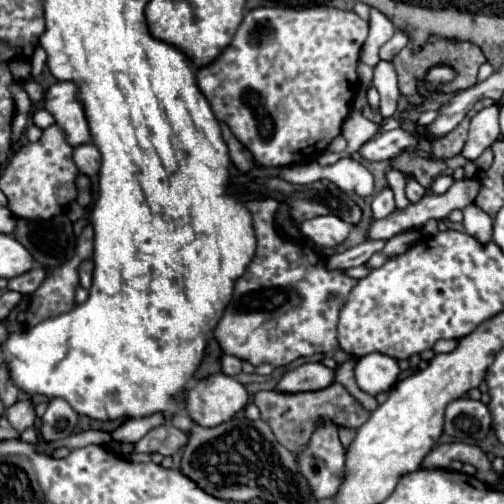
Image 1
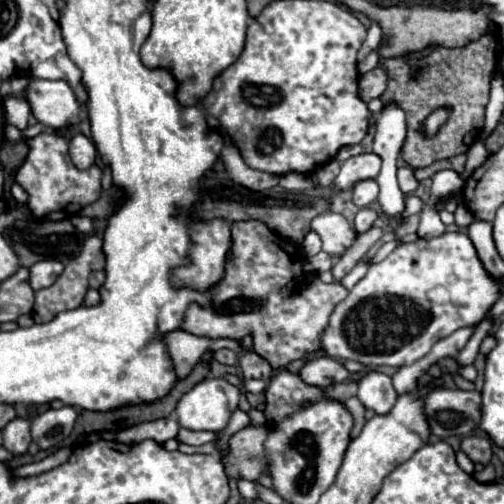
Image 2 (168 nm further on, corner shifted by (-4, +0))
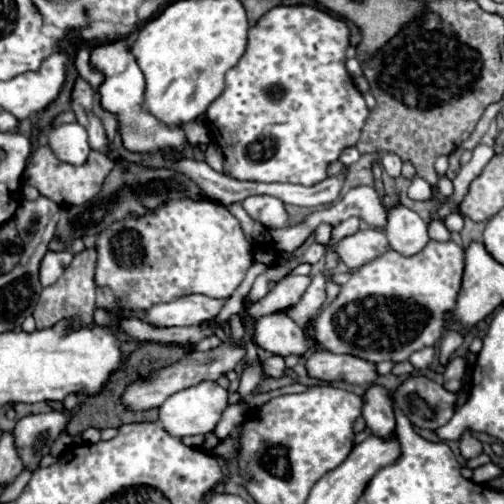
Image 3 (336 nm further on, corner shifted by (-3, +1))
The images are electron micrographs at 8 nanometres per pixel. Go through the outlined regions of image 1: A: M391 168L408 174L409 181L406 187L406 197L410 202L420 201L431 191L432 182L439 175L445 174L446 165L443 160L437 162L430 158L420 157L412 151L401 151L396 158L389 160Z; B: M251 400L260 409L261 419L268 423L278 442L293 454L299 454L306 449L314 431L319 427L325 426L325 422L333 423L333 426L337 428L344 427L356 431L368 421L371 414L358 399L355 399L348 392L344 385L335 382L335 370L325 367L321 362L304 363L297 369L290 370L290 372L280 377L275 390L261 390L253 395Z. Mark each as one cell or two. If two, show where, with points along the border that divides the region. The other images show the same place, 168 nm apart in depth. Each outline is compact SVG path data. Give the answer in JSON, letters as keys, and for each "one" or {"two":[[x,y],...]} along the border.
{"A":{"two":[[409,178],[414,178],[429,191]]},"B":{"two":[[334,382],[323,388],[304,392],[280,393],[275,390]]}}

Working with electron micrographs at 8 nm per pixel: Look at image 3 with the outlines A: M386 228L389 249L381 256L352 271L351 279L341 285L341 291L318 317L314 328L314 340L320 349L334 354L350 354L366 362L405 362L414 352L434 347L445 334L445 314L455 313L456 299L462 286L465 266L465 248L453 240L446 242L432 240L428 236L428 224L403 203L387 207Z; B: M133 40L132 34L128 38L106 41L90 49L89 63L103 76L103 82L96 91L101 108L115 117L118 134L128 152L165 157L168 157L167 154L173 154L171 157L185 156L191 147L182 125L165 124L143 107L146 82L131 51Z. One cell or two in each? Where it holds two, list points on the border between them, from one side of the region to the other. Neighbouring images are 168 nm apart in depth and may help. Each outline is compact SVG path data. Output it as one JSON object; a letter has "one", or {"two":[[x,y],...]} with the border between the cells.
{"A":{"two":[[430,239],[416,253],[410,255],[405,255],[389,248]]},"B":"one"}

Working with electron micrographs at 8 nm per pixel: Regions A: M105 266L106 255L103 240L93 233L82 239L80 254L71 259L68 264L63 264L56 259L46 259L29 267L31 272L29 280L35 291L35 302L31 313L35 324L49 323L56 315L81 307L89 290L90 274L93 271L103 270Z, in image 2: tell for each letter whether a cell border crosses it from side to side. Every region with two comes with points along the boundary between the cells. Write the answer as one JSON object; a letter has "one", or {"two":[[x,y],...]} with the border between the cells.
{"A":{"two":[[65,264],[60,274],[49,286],[40,288],[35,292]]}}

